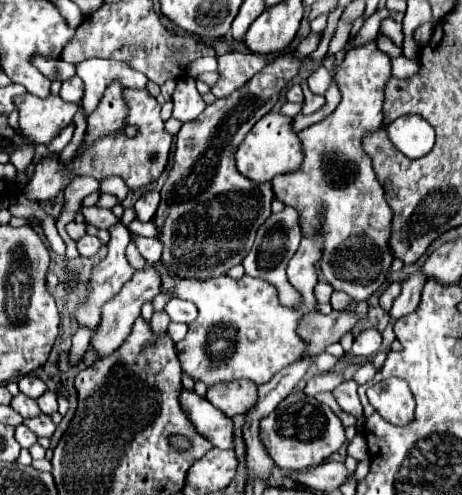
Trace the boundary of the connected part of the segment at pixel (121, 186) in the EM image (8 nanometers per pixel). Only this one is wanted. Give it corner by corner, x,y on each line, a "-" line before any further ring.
106,178
106,180
102,182
100,192
112,194
112,196
116,196
116,198
122,202
122,200
126,198
126,194
128,194
128,188
126,188
126,184
124,184
120,178

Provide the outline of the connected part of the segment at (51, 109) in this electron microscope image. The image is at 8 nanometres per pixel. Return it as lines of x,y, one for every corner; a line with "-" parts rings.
22,94
22,98
14,98
14,104
20,130
36,144
48,144
60,128
72,122
78,110
78,104
64,102
60,96
52,94
48,98

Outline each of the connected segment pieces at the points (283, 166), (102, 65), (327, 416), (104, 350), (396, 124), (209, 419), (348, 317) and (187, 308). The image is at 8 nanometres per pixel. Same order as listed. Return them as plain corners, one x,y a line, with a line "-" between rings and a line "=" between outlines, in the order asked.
268,112
264,118
258,120
258,124
248,132
244,142
236,150
236,168
242,176
248,180
262,184
270,182
276,174
292,172
300,166
302,162
302,146
298,136
290,128
290,118
278,114
278,112
=
90,58
76,64
76,76
82,78
82,82
86,84
86,92
82,98
86,116
94,112
110,82
138,89
145,89
148,82
144,74
130,70
130,66
126,66
124,62
102,58
=
304,392
290,394
290,398
284,398
278,404
278,410
272,410
266,418
262,418
260,436
276,466
294,472
322,464
346,442
344,426
332,414
332,410
326,404
320,404
316,398
306,396
=
146,266
142,270
136,270
136,274
122,286
122,290
102,306
102,322
94,334
94,340
92,340
92,350
96,350
100,356
106,356
106,354
112,354
114,350
118,350
122,346
122,342
128,338
130,330
132,330
132,324
138,320
140,316
140,308
154,300
154,296
160,294
160,288
162,288
162,276
158,274
158,270
154,266
=
402,116
388,126
390,140
408,158
424,156
434,146
434,128
420,116
=
182,390
182,406
188,418
194,422
198,434
210,440
216,448
232,450
234,444
234,422
208,400
202,400
198,394
=
368,302
350,304
346,310
332,314
306,314
298,326
298,334
308,342
306,354
318,356
328,344
338,342
346,332
350,332
356,322
368,316
=
172,298
166,306
164,306
166,314
170,316
172,322
182,322
182,324
190,324
196,316
198,316
198,310
192,302
186,302
186,300
180,300
180,298

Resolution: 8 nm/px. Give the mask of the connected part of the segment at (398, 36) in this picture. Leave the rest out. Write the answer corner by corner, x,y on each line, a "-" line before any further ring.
386,18
386,20
382,20
382,32
398,46
398,48
402,48
404,46
404,32
402,32
402,26
400,26
400,22
394,22
394,20
390,20
390,18

